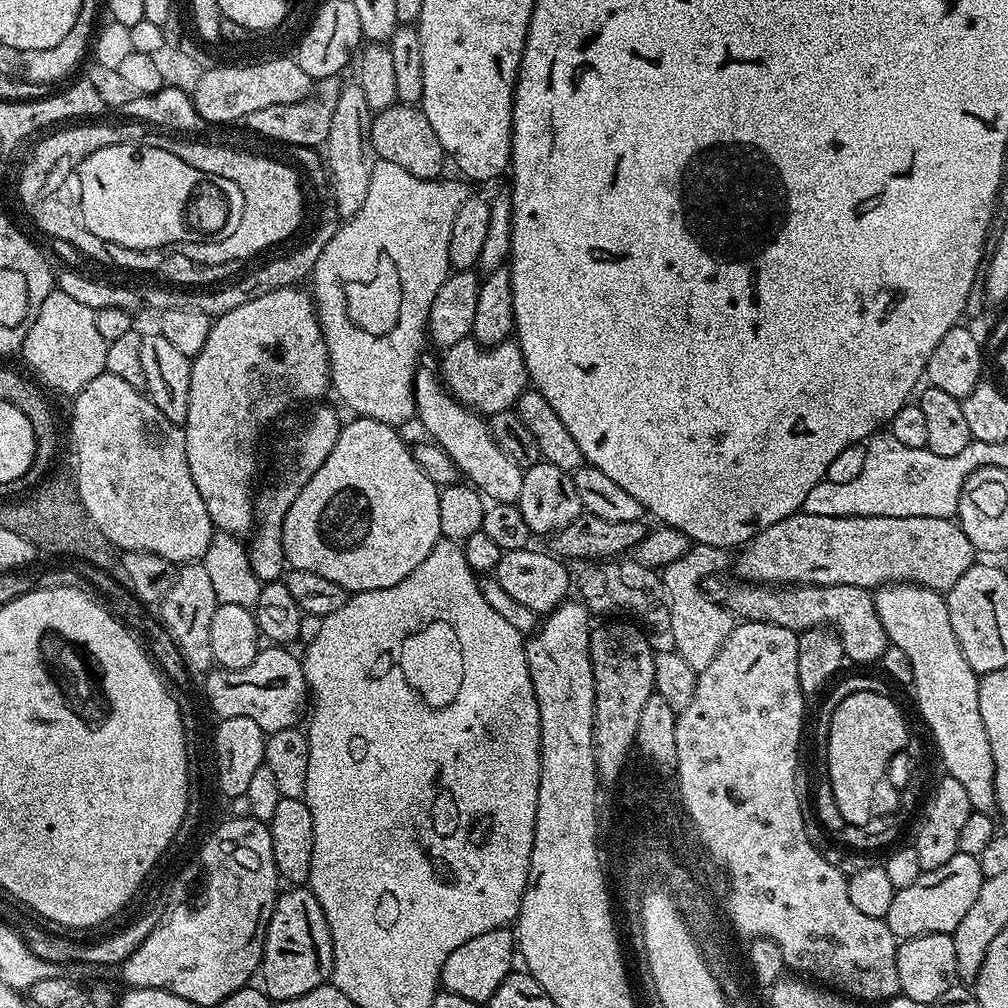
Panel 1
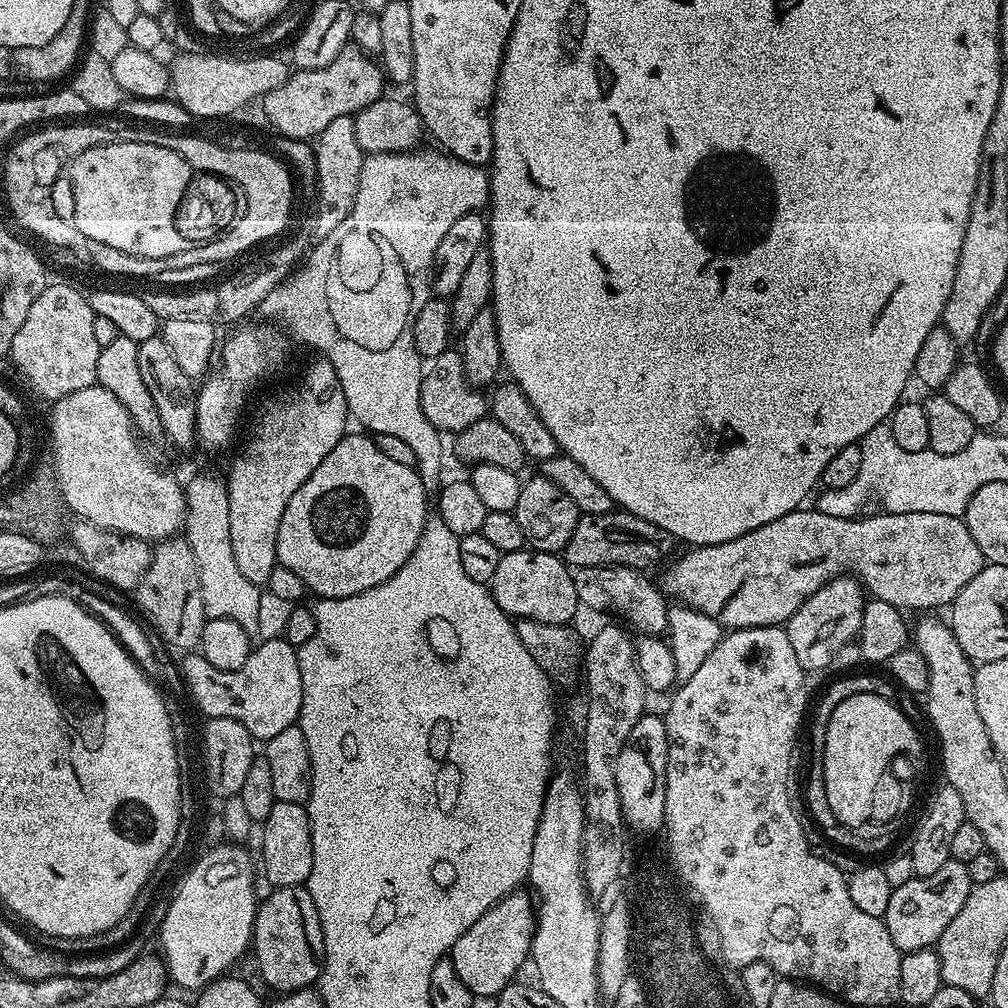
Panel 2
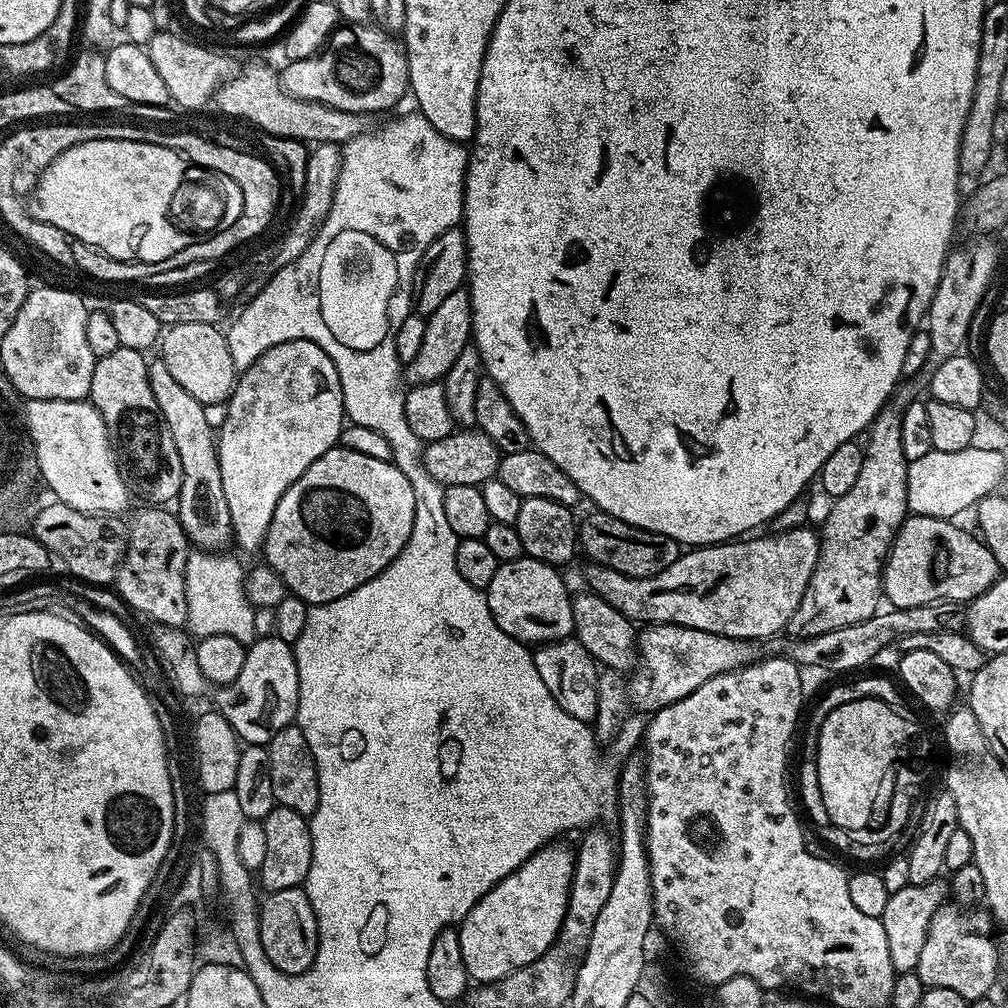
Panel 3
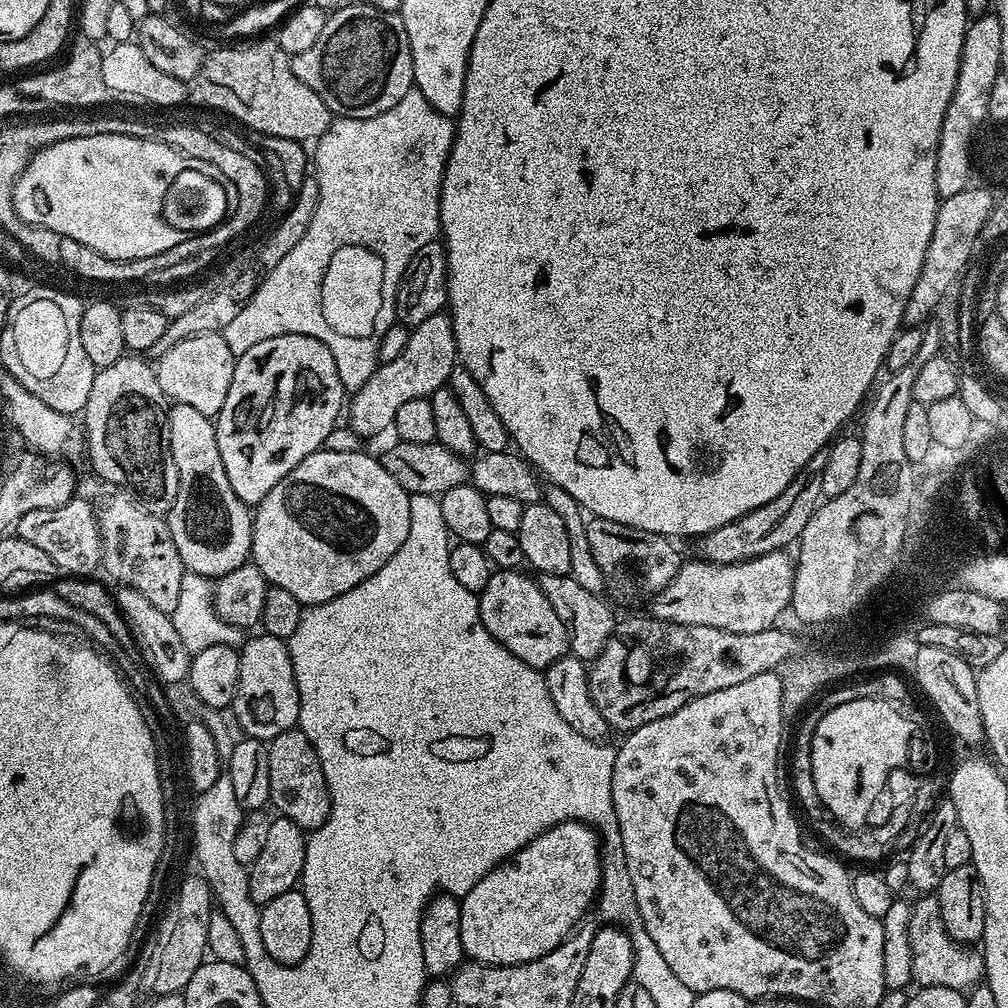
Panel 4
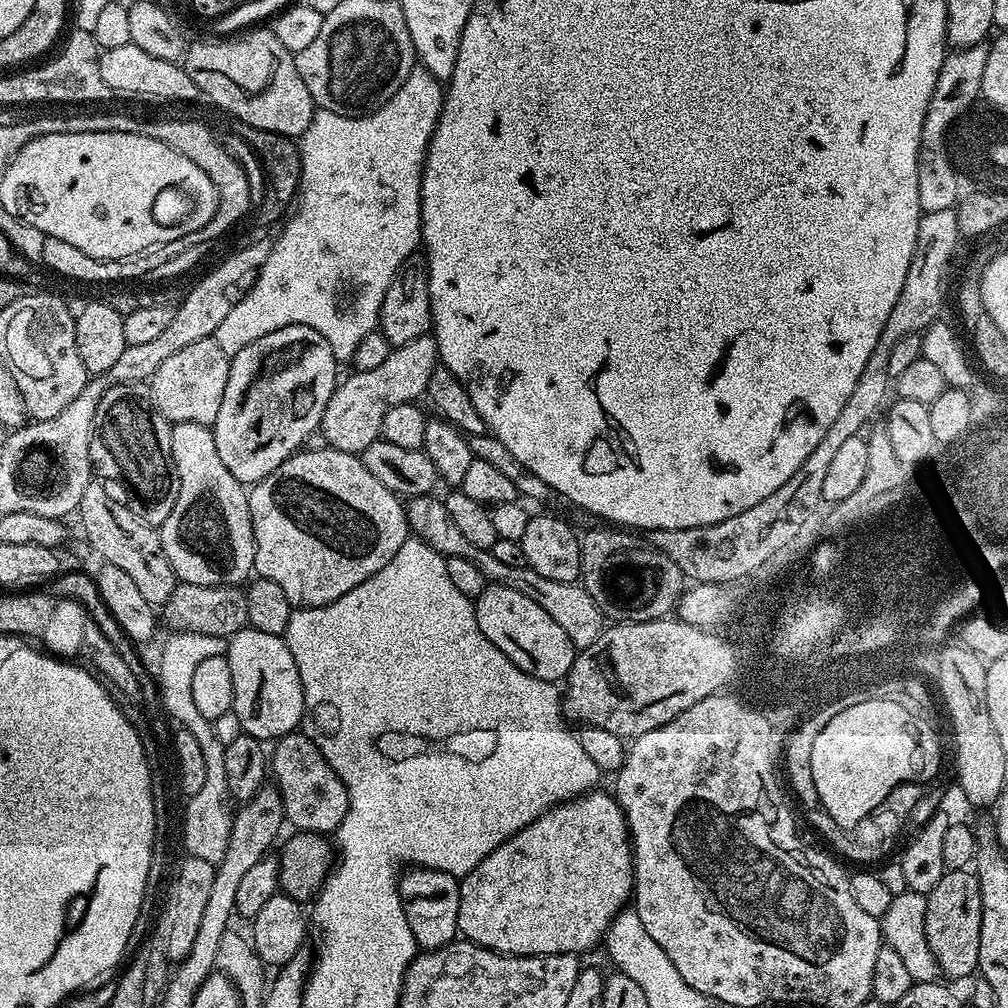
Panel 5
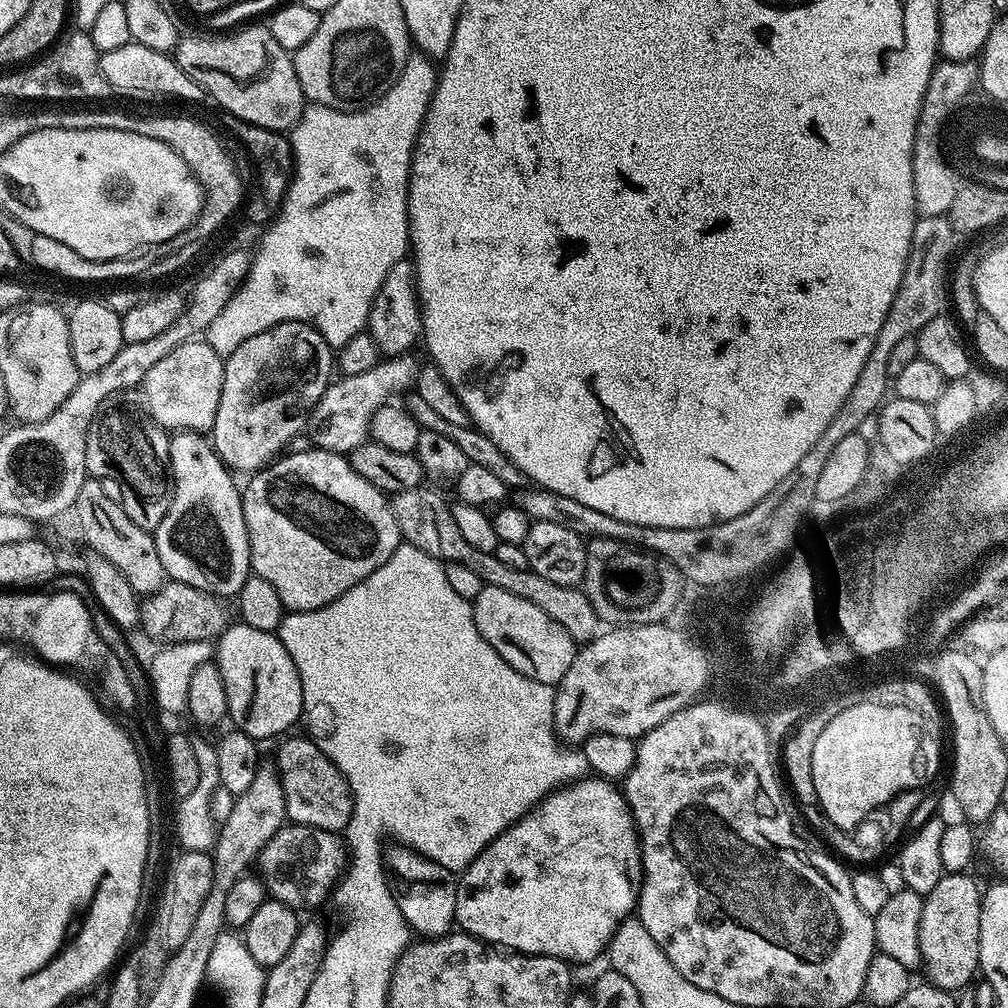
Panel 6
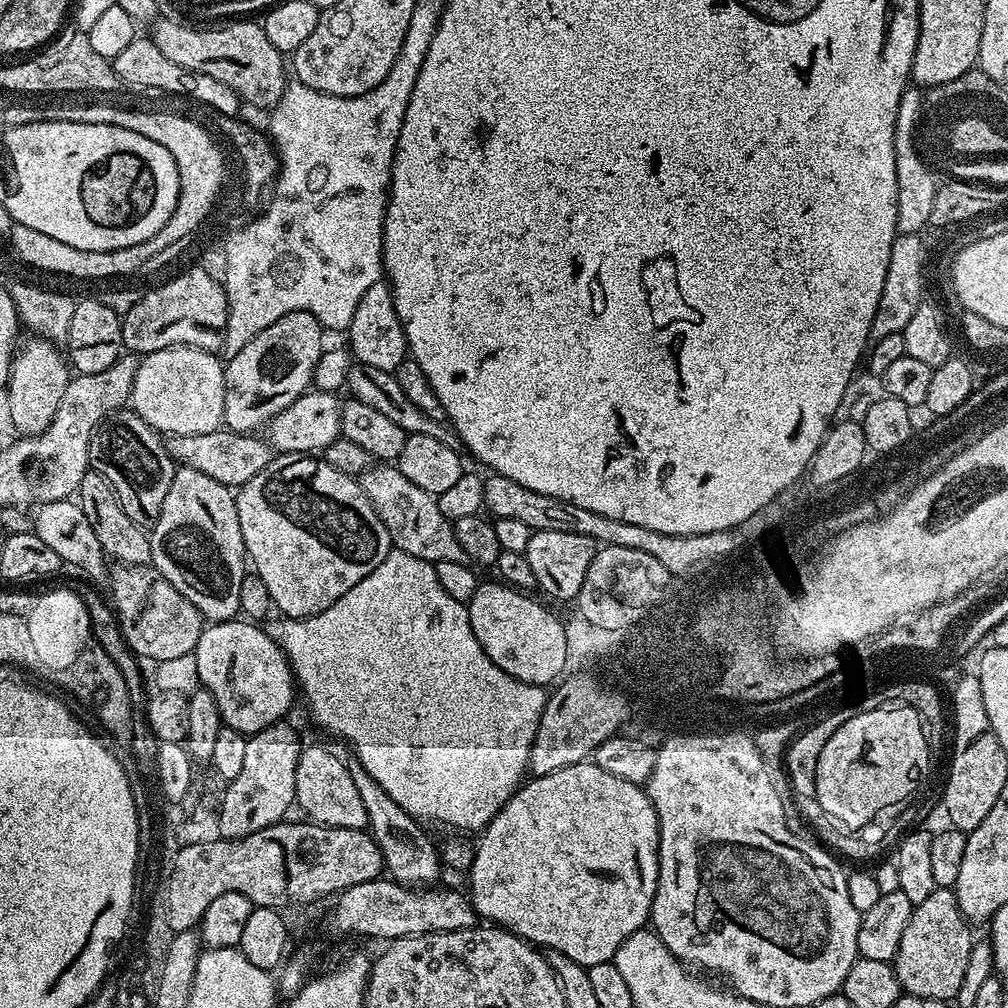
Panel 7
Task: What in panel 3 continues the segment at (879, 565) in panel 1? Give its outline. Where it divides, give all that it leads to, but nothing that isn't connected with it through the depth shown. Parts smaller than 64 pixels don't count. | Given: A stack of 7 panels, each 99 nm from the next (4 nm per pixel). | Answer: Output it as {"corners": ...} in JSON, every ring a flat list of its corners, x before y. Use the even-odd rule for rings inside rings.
{"corners":[[912,514,900,525,884,558,882,571,882,596,892,608,943,601,968,604,999,579,997,559,989,548,977,535,972,536,955,524,952,520],[808,527,776,530,773,536,756,534,751,538,737,538,722,544,696,546,681,551,678,559,670,562,666,570,653,576,627,576,595,562,587,565,589,568,584,576,591,591,633,622,644,620,654,624,681,624,684,628,706,630,710,634,761,642,767,636,780,631,783,633,787,629,790,618,794,618,794,610,798,610,802,602,802,594,806,594,806,586,820,557,821,541,817,529,815,532]]}

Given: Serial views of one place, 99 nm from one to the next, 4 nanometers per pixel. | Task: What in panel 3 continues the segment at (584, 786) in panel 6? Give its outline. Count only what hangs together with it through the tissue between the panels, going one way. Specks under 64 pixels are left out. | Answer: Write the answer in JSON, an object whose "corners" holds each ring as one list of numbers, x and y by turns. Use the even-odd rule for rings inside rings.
{"corners":[[549,842,526,858,518,870,506,874,506,878,493,886,470,910,470,914,460,921,458,931,462,942,462,962,466,962,468,975,477,985,492,984,522,966,530,966,530,962,546,954,555,944,560,927,564,925,564,916,568,913,568,892,572,889,574,859,573,849,560,843,564,842]]}

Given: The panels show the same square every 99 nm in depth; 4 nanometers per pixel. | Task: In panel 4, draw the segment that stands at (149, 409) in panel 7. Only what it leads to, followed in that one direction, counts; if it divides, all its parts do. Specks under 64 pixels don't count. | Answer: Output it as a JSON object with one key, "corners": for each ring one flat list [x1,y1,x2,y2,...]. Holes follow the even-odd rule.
{"corners":[[219,332,198,334,170,346,166,354,155,361,156,377,160,389,169,401,194,406,194,410,202,410,202,414,215,417,222,410,222,402,226,402,226,394,230,391,230,378,234,378,234,366,237,356,226,346,226,338]]}

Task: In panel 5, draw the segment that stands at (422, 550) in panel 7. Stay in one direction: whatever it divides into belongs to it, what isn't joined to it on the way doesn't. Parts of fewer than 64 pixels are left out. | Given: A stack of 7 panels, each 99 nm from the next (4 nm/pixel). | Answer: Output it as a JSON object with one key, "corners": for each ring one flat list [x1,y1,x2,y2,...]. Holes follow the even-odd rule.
{"corners":[[436,494,413,496,407,501,406,511,411,535,427,542,445,558,457,556,472,560,474,566,478,566,478,570,482,570,484,577,491,583,510,586,510,590,518,590,518,594,526,594,526,598,538,602,538,606,542,606,542,610,546,610,546,614,550,614,550,618,554,618,554,622,558,622,558,626,562,626,562,630,566,630,570,642,577,650,590,646,590,642,597,640,600,633,604,631,606,617,600,611,598,602,594,602,594,598,590,598,583,583,554,582,554,578,545,578,543,574,538,574,538,570,533,568,506,566,502,562,498,562,498,558,494,558,491,550,474,547,458,530,458,526,454,526,454,521,450,518,450,514,446,514,446,506,439,495,437,497]]}

